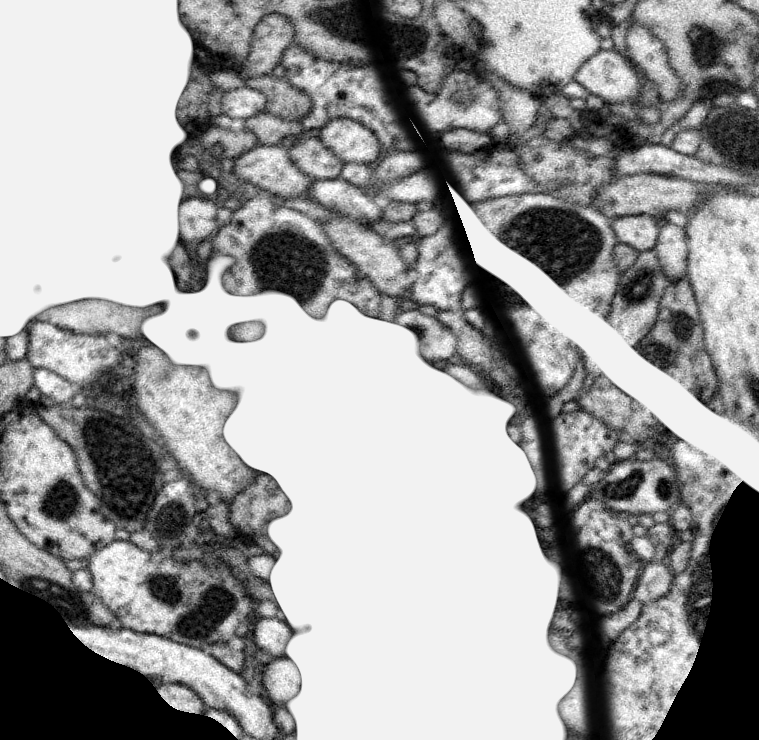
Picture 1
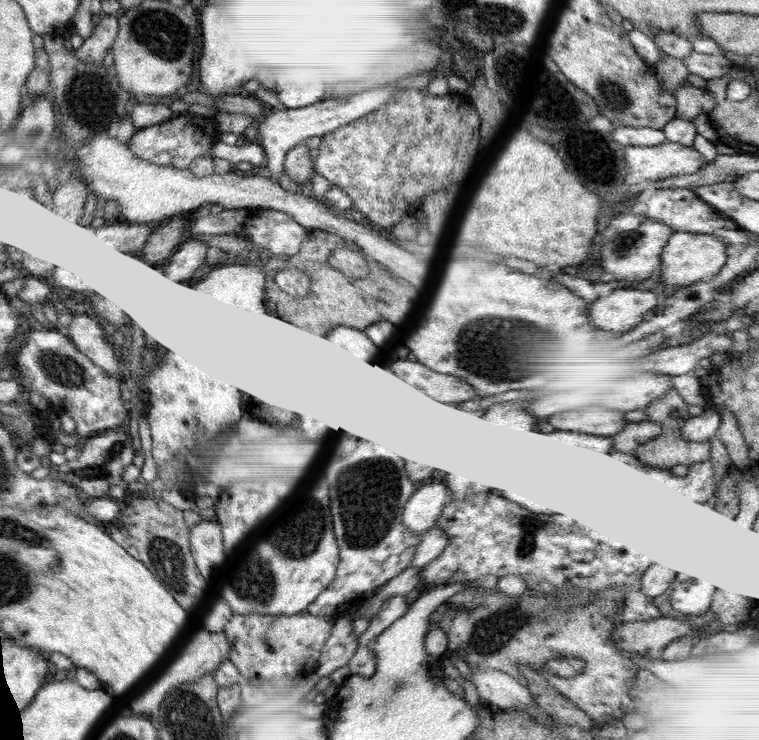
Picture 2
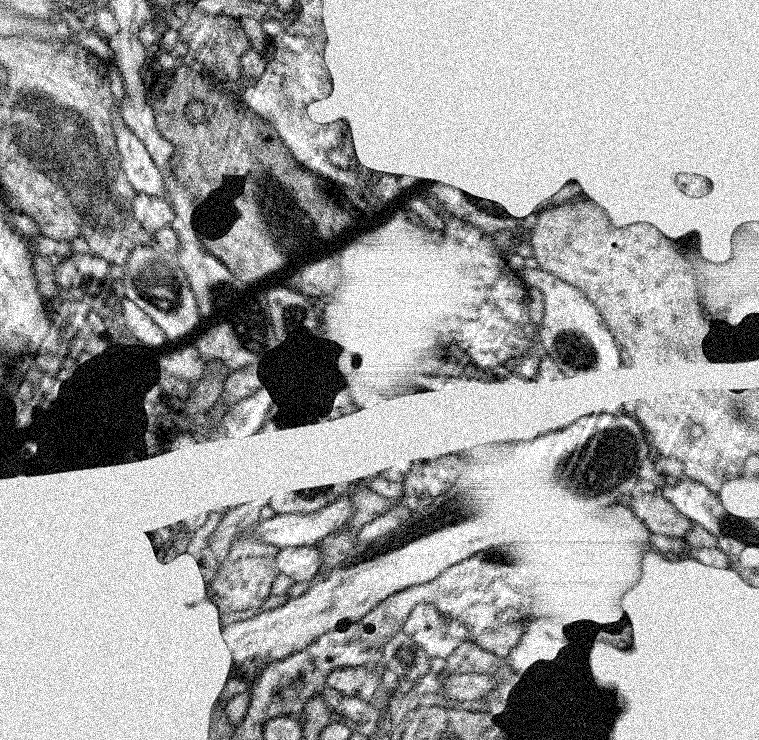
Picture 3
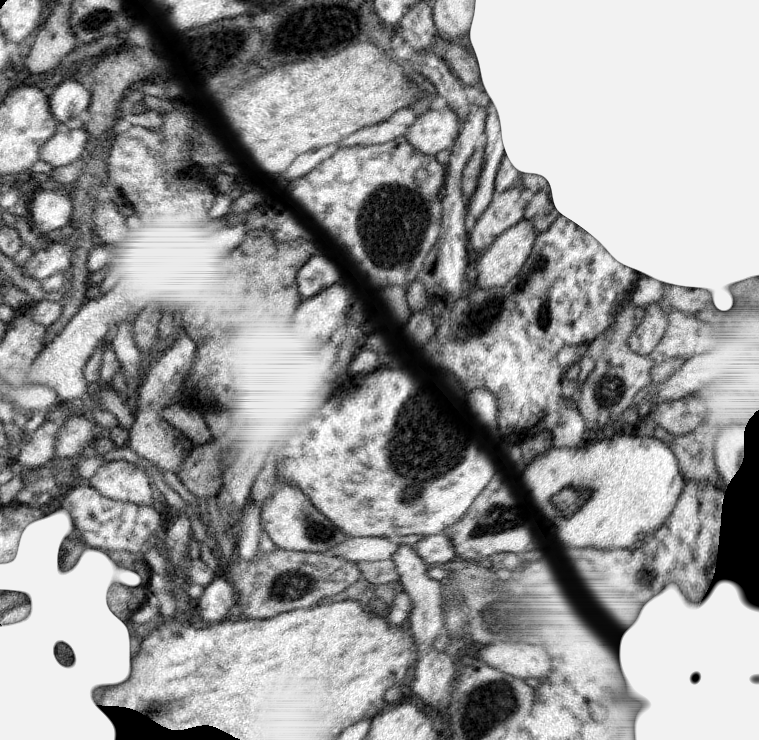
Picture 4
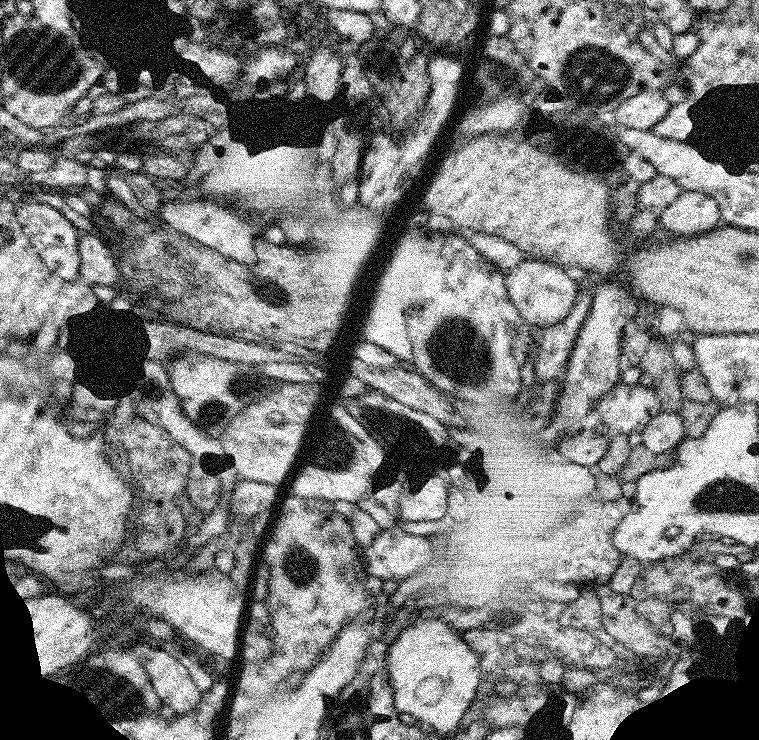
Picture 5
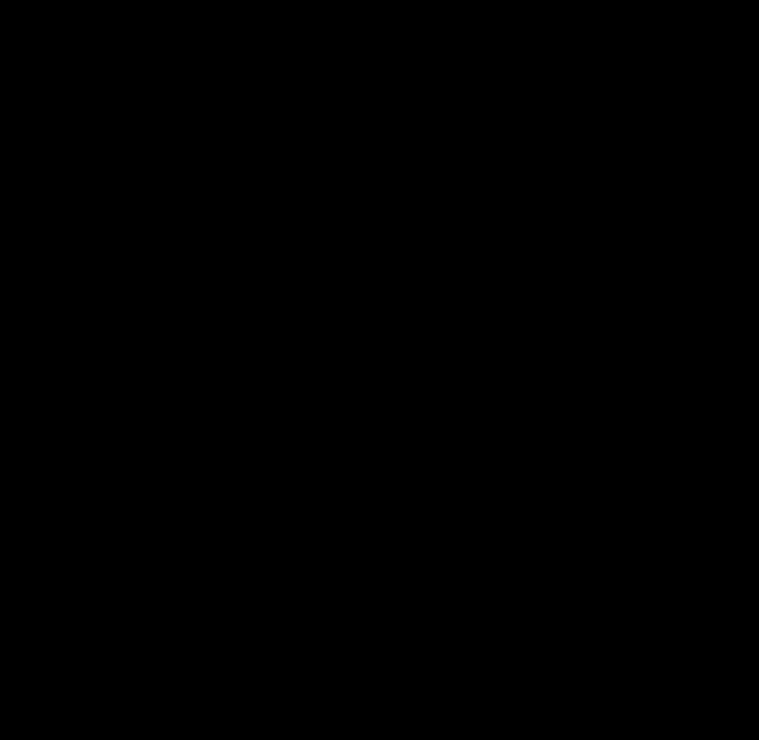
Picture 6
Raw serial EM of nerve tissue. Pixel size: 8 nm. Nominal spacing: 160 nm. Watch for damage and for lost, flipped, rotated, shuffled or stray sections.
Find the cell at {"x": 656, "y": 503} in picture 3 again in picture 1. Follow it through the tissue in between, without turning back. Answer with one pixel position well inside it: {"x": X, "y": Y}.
{"x": 267, "y": 165}

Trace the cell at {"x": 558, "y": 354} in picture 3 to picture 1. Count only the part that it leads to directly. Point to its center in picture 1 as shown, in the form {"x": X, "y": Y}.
{"x": 193, "y": 220}

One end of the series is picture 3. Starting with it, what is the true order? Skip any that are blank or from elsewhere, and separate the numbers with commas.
3, 5, 4, 2, 1

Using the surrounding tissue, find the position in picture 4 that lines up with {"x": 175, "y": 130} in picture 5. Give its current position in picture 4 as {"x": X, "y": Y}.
{"x": 64, "y": 327}

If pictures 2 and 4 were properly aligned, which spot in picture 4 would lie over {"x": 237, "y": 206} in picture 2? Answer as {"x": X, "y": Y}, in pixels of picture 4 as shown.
{"x": 125, "y": 320}

